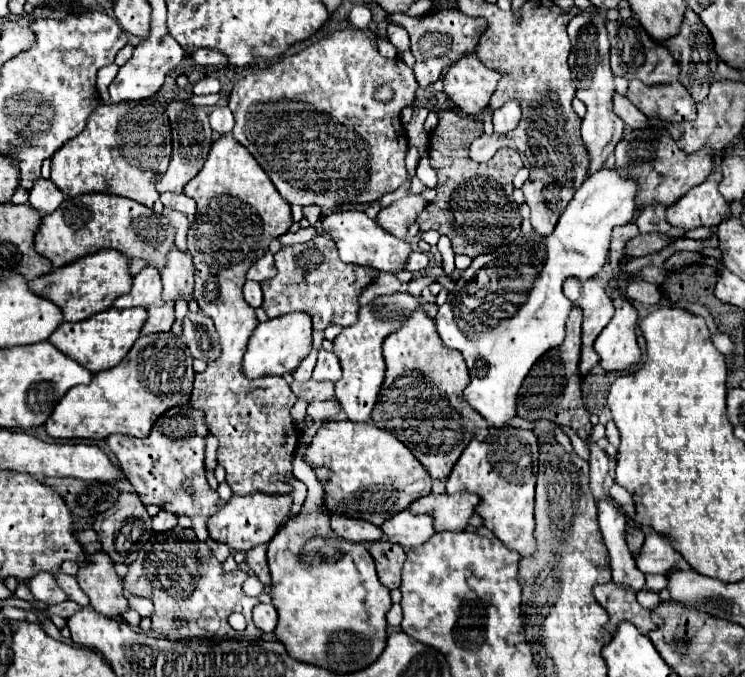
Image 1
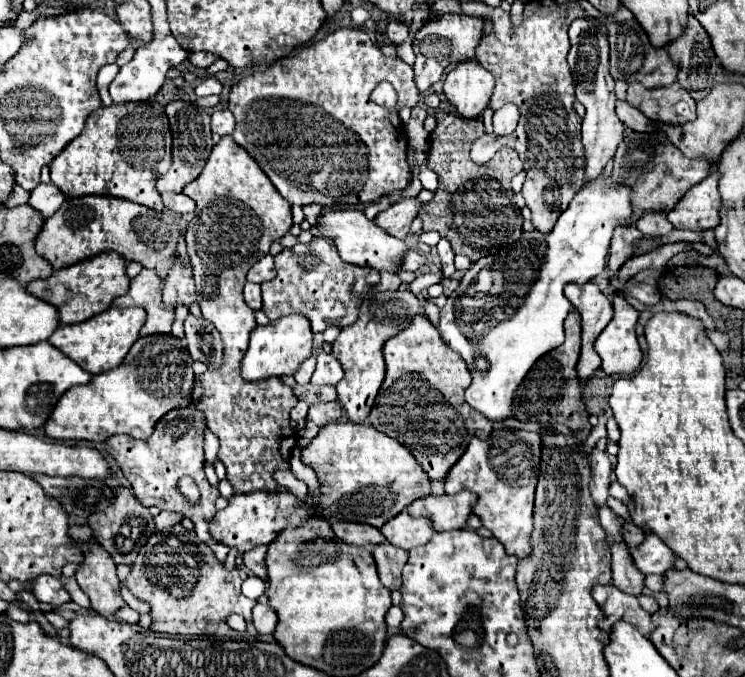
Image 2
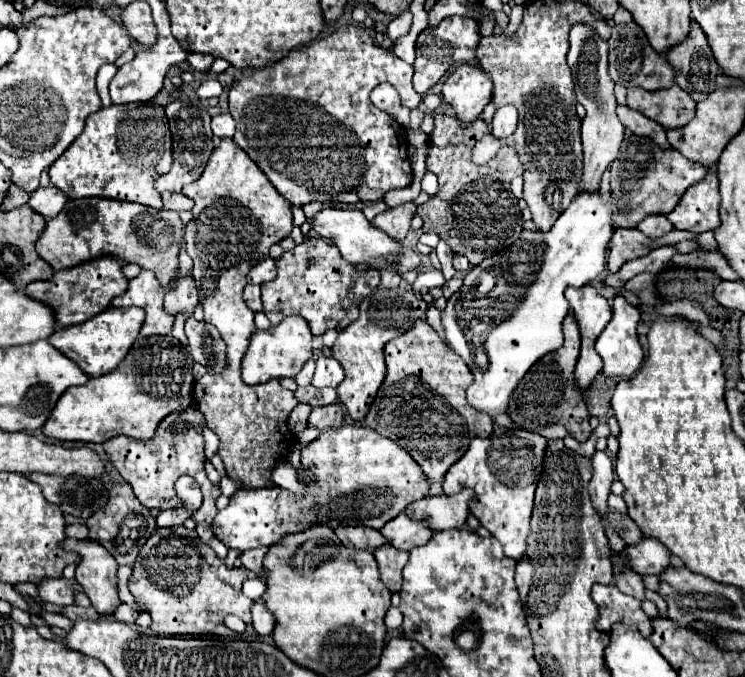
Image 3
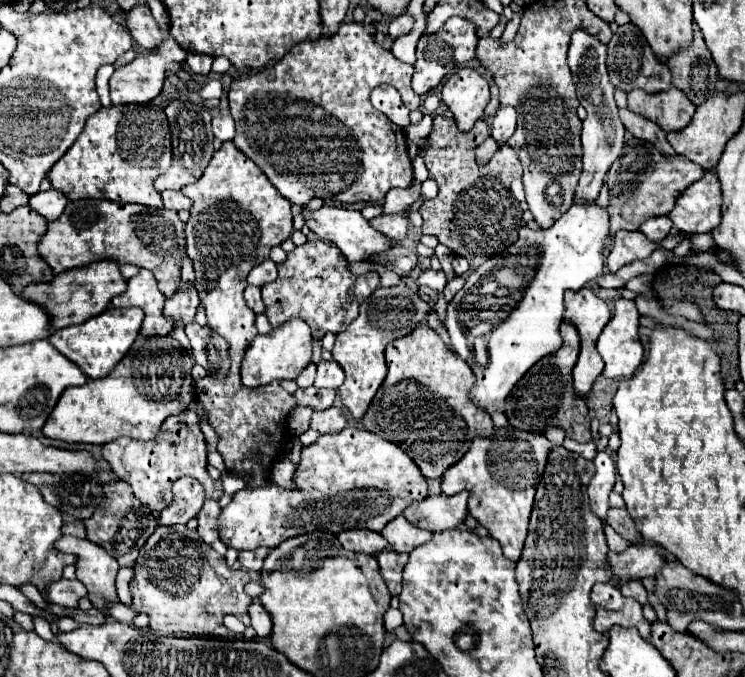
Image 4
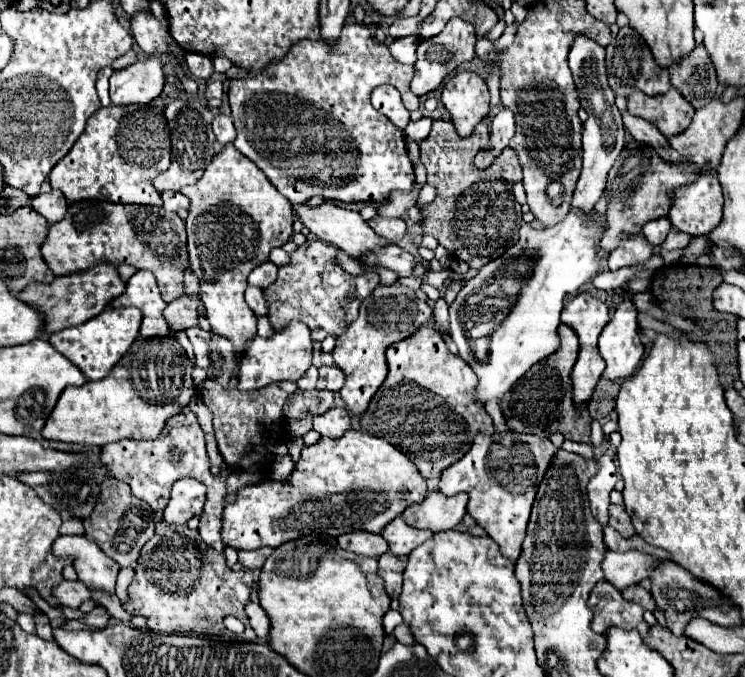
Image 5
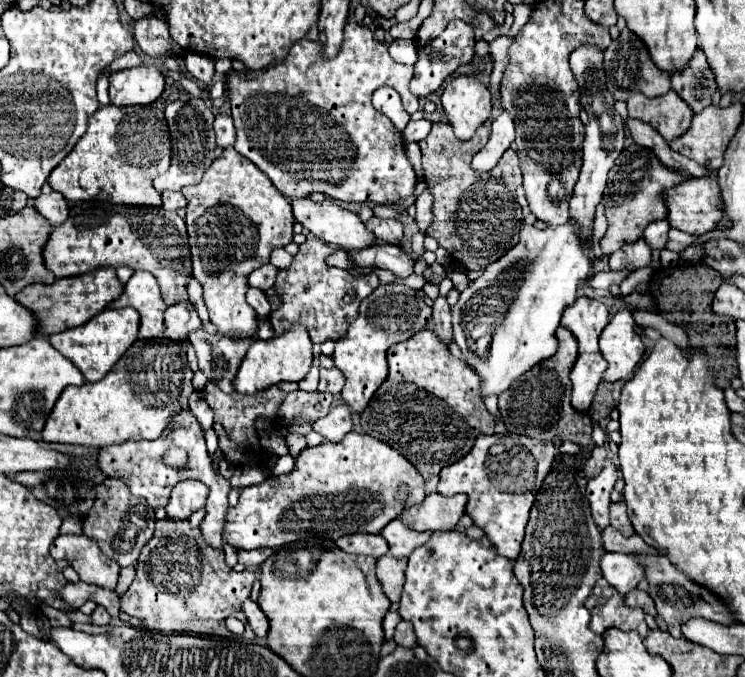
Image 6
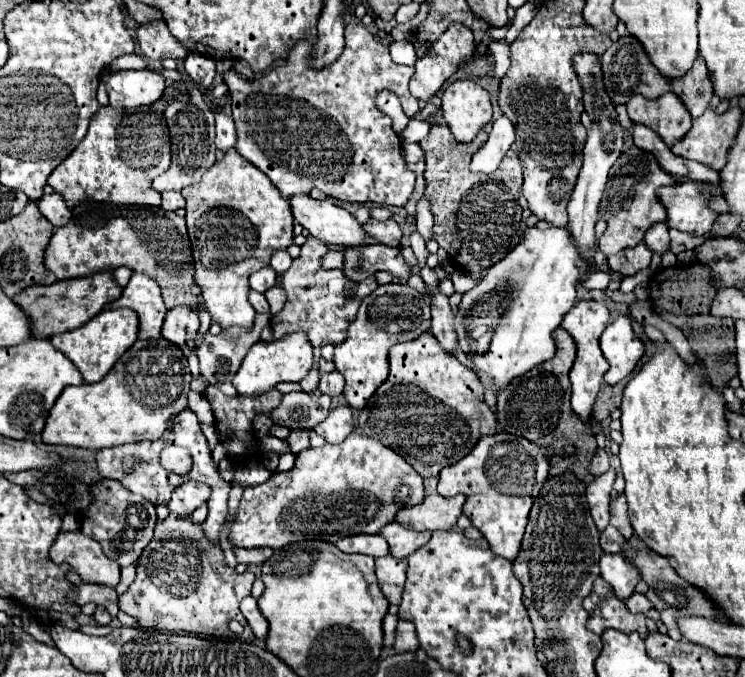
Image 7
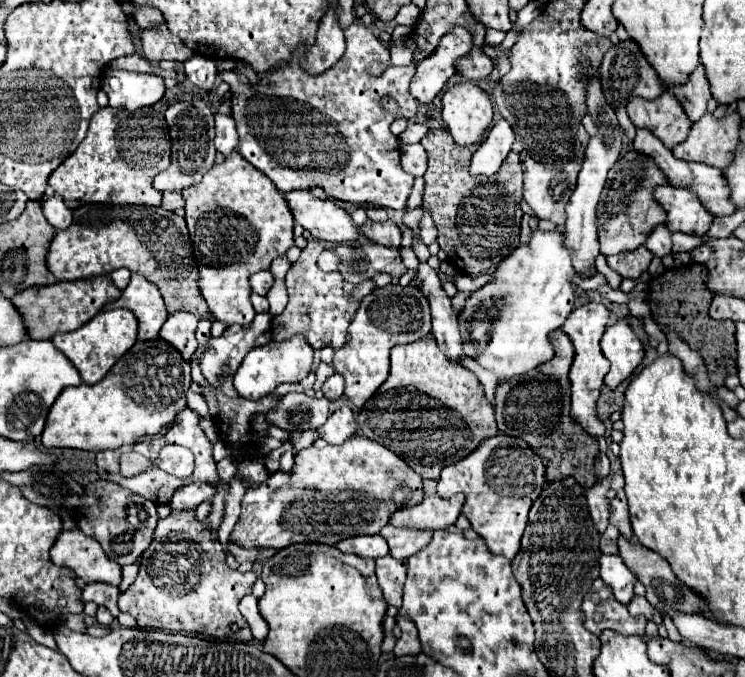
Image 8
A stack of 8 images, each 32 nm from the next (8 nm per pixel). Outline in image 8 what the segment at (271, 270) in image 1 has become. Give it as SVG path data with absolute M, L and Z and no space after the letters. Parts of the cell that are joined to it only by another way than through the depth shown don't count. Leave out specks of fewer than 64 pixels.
M270 270L256 272L256 274L250 276L252 290L254 290L256 294L260 294L260 296L266 296L266 294L268 294L268 290L272 288L272 282L274 282L274 278L272 278L272 272L270 272Z

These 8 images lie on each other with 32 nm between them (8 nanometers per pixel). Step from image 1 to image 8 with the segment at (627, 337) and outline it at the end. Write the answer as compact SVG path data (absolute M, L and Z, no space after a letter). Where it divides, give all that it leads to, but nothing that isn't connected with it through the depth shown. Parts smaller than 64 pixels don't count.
M618 320L610 328L606 328L600 344L604 356L612 364L610 372L604 378L604 384L614 390L640 366L640 362L644 360L644 346L624 320Z

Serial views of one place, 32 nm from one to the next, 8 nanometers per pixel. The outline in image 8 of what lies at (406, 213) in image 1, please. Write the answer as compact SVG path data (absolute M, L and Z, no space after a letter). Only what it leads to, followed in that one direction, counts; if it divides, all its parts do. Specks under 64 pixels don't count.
M366 220L362 224L362 234L376 242L376 244L382 244L386 248L400 248L400 242L402 242L402 232L400 228L392 222L392 220L386 220L386 222L372 222L372 220Z

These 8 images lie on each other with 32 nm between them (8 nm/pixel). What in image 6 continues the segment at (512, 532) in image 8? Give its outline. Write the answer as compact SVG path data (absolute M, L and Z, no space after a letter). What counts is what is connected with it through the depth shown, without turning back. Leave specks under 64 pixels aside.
M478 436L474 448L462 460L446 466L440 472L438 492L444 496L464 492L468 496L466 514L474 520L478 528L484 530L486 538L492 542L500 556L516 560L520 554L520 544L524 538L524 528L528 524L532 502L536 498L536 492L540 490L540 484L550 472L556 454L556 446L542 444L528 436Z

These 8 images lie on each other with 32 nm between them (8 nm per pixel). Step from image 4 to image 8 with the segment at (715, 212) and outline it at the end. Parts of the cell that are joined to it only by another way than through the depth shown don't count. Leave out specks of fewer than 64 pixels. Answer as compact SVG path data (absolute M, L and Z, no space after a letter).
M656 186L654 200L666 210L666 226L670 232L704 236L714 220L714 216L700 204L698 196L686 188Z

